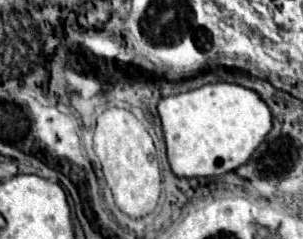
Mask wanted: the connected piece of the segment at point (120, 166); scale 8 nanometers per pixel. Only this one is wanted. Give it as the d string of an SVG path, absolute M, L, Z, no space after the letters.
M107 108L99 118L93 134L93 150L101 160L105 180L113 192L115 204L131 218L141 218L155 210L161 192L161 170L155 146L145 126L125 108Z

